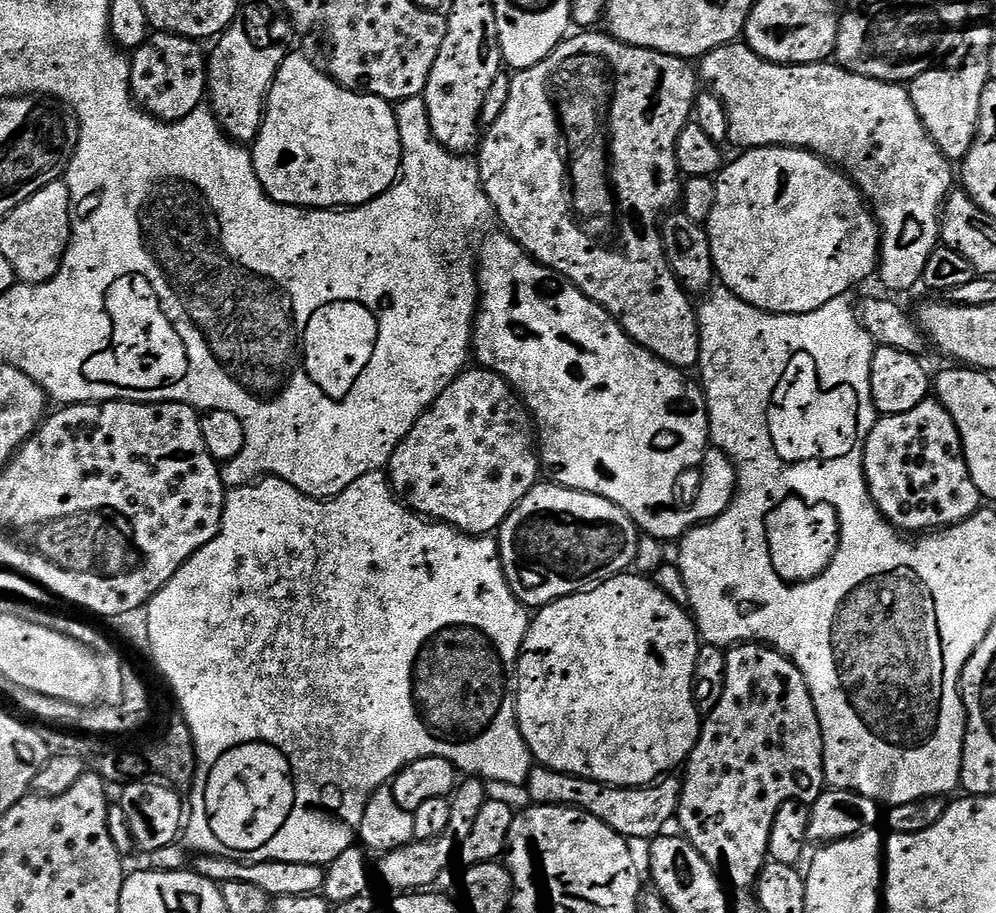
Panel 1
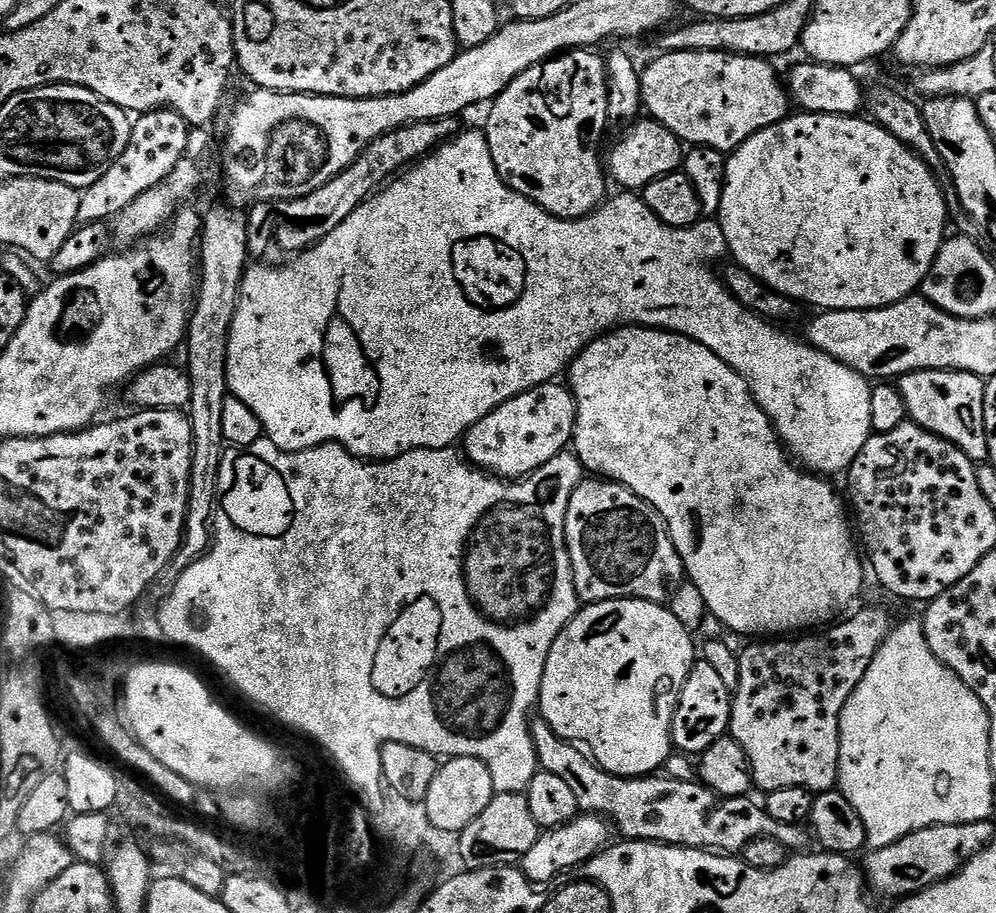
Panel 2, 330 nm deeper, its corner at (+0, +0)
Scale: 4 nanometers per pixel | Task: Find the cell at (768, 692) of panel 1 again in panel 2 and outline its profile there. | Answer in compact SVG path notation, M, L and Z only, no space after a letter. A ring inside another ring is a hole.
M864 608L861 612L855 612L856 611L853 611L851 615L844 618L849 618L849 620L841 619L839 622L833 623L831 627L824 630L829 630L829 632L824 632L821 636L812 636L816 634L804 634L799 638L768 638L763 642L749 643L752 645L750 645L749 648L747 645L747 647L739 653L740 665L738 666L738 674L740 677L738 678L738 686L734 690L734 695L732 697L730 734L738 742L738 746L742 746L742 750L746 752L748 765L752 771L752 783L757 789L761 788L761 793L767 794L774 790L782 790L786 786L798 786L799 788L805 788L806 791L813 794L819 794L833 791L833 789L837 787L840 778L840 715L846 706L846 702L850 698L850 694L854 694L858 682L862 682L866 670L870 670L870 662L874 658L874 654L877 650L880 649L880 643L888 637L888 633L891 632L894 627L894 620L891 620L886 613L879 612L876 608Z

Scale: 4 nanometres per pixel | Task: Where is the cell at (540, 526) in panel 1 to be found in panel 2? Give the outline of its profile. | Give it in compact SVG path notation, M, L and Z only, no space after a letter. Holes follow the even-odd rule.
M603 478L581 480L565 512L564 542L568 547L574 586L584 604L597 604L600 600L649 600L667 605L686 580L684 563L678 550L674 550L664 519L650 502L638 498L638 494L624 484Z

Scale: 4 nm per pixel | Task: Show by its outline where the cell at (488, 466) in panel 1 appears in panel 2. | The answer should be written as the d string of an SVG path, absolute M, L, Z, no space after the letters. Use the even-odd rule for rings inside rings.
M553 382L534 386L486 414L486 418L478 421L462 437L462 452L468 463L515 482L546 466L550 458L565 451L571 445L576 425L576 399L572 396L571 387L561 384Z

